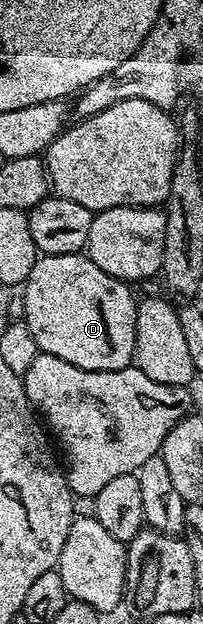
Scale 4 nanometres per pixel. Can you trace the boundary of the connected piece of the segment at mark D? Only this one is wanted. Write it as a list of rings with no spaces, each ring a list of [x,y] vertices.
[[[72,252],[62,256],[42,255],[35,262],[28,280],[23,285],[25,296],[25,317],[32,343],[40,351],[63,358],[71,366],[88,372],[114,372],[130,367],[135,360],[135,318],[138,301],[124,280],[117,280],[111,274],[99,270],[88,255]]]

